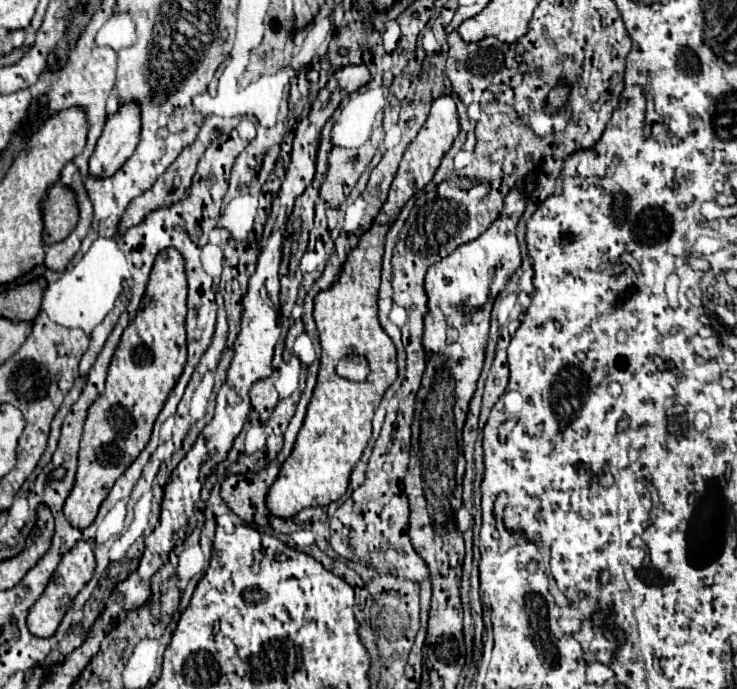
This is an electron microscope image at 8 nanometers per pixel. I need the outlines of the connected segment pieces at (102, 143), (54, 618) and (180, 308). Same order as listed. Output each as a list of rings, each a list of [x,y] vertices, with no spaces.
[[[137,101],[119,105],[115,115],[107,119],[107,125],[97,141],[95,153],[89,159],[89,171],[97,177],[109,177],[121,169],[121,165],[133,155],[141,133],[141,107]]]
[[[77,541],[59,561],[55,573],[51,575],[49,579],[49,585],[47,589],[43,591],[43,595],[33,603],[33,607],[29,609],[29,615],[27,615],[27,627],[33,635],[37,637],[49,637],[55,633],[55,629],[59,627],[65,611],[71,607],[71,601],[73,597],[87,585],[87,581],[91,579],[93,575],[93,569],[95,569],[95,555],[93,555],[93,547],[87,543],[87,541]]]
[[[169,247],[157,255],[139,311],[135,319],[125,327],[115,355],[111,359],[105,391],[97,397],[97,401],[93,401],[93,405],[87,411],[83,437],[79,445],[75,485],[63,505],[65,517],[73,527],[85,529],[93,523],[97,509],[107,497],[113,483],[123,475],[123,471],[137,459],[137,455],[149,443],[153,423],[187,361],[185,315],[185,261],[177,249]]]

